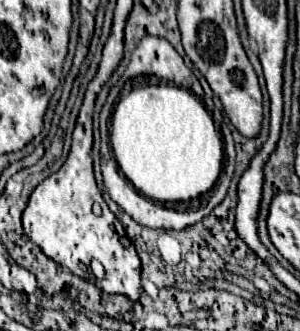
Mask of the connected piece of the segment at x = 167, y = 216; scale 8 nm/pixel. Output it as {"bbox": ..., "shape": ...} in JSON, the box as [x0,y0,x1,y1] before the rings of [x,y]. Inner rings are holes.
{"bbox":[101,130,225,230],"shape":[[[105,130],[101,134],[101,172],[103,172],[103,182],[105,182],[105,190],[109,192],[111,200],[119,204],[119,208],[129,214],[137,224],[147,226],[147,228],[159,228],[159,230],[185,230],[197,222],[201,222],[223,198],[225,198],[225,190],[223,188],[213,188],[211,192],[207,192],[205,196],[199,196],[197,202],[177,202],[177,210],[175,208],[167,208],[165,204],[159,204],[143,194],[139,194],[135,190],[135,186],[119,172],[117,160],[111,156],[111,148],[109,148],[109,140],[105,136]]]}

